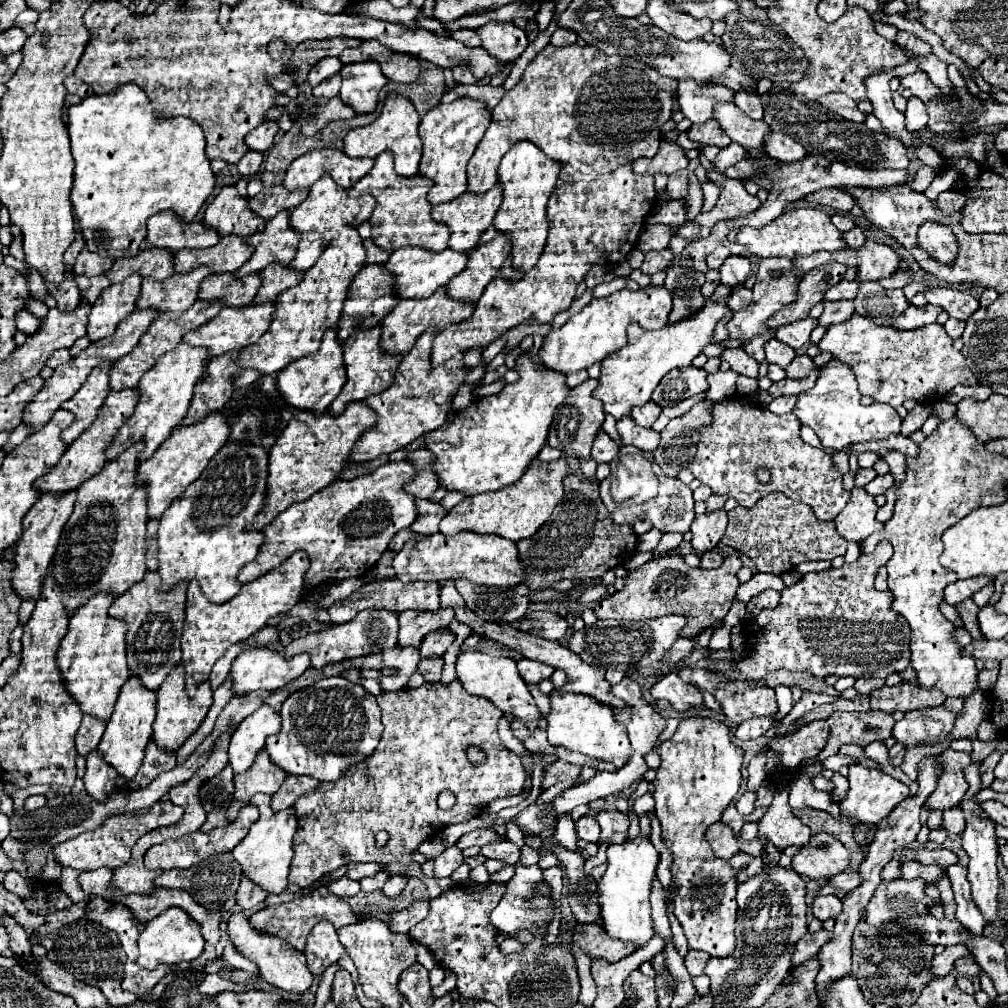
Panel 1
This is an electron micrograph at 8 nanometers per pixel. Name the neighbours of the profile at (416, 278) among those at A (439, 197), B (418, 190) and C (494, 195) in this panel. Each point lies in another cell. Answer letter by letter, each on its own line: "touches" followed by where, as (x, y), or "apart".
A: apart
B: touches (420, 248)
C: touches (456, 251)

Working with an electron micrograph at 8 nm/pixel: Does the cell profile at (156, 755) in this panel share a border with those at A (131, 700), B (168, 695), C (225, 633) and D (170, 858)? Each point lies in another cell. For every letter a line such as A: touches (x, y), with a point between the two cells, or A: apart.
A: touches (141, 762)
B: touches (162, 749)
C: apart
D: apart

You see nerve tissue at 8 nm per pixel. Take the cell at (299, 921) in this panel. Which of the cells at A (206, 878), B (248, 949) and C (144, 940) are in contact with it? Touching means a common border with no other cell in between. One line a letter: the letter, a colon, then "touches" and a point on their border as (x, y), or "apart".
A: apart
B: touches (273, 935)
C: apart

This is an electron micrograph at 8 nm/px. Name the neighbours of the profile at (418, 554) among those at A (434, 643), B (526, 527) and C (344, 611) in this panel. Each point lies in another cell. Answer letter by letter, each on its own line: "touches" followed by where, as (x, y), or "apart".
A: apart
B: touches (478, 533)
C: touches (416, 580)

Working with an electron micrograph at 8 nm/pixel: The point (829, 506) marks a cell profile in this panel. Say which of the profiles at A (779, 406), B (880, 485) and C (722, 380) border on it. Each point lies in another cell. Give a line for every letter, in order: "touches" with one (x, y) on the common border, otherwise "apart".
A: touches (778, 413)
B: apart
C: touches (725, 398)

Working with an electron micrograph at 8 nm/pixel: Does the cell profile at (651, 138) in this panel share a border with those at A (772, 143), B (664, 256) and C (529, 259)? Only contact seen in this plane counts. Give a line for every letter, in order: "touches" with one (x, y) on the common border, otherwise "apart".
A: apart
B: apart
C: touches (539, 149)

